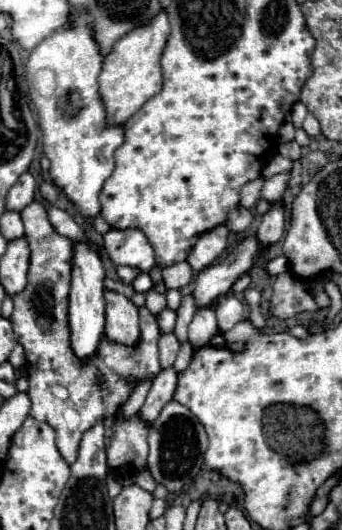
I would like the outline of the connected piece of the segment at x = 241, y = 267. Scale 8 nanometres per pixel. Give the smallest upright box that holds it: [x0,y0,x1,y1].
[193,237,259,309]

